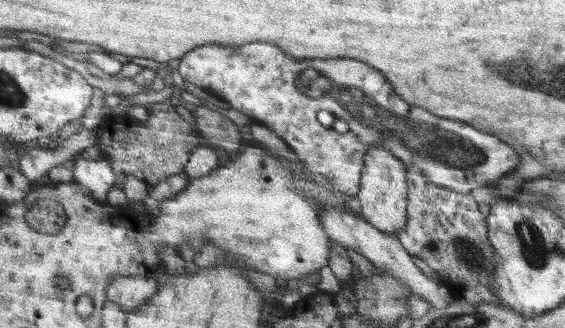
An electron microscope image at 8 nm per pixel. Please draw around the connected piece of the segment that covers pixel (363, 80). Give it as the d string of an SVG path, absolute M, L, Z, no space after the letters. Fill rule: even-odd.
M265 42L249 43L249 45L233 47L211 44L199 46L197 49L190 51L190 53L186 54L183 58L180 58L179 68L175 69L175 71L178 74L178 79L193 83L193 85L197 85L197 87L201 87L217 95L229 103L233 109L237 109L237 111L241 111L241 113L249 116L251 123L259 123L267 126L271 131L275 131L275 133L295 151L300 161L306 163L309 171L321 173L335 189L339 190L339 193L342 192L350 196L357 194L361 190L362 170L365 166L365 159L368 153L367 149L369 149L371 145L377 145L377 147L381 145L383 149L387 149L386 151L391 152L395 158L399 159L405 167L409 168L409 165L415 165L415 167L419 167L419 169L423 171L423 175L425 175L431 183L438 184L441 187L451 188L453 191L459 192L460 194L469 194L478 187L496 184L503 175L515 169L515 166L519 165L519 160L521 160L518 157L518 153L514 151L515 149L511 149L509 145L505 145L501 139L497 139L497 137L493 137L493 135L487 135L487 133L481 133L479 129L475 129L475 127L471 127L471 125L467 125L467 123L461 123L461 121L429 113L429 111L425 111L425 108L415 106L415 104L401 99L398 93L393 91L393 87L387 83L387 79L385 79L379 71L375 71L375 67L369 67L367 63L361 63L359 60L347 59L347 57L345 57L337 59L301 59L301 61L297 61L297 59L291 59L291 55L287 52L283 55L283 49L277 49L275 45L269 45L269 43ZM336 117L343 119L343 121L349 125L349 129L347 129L346 133L339 133L333 130L332 124Z

